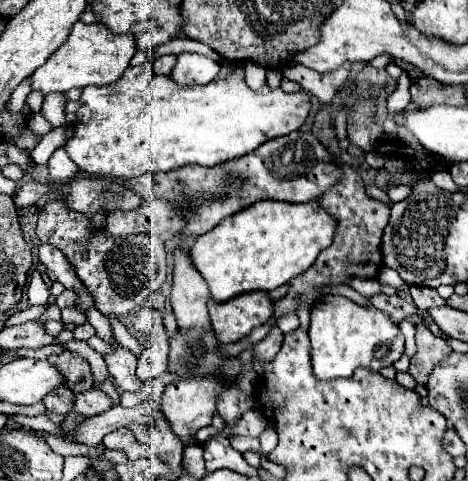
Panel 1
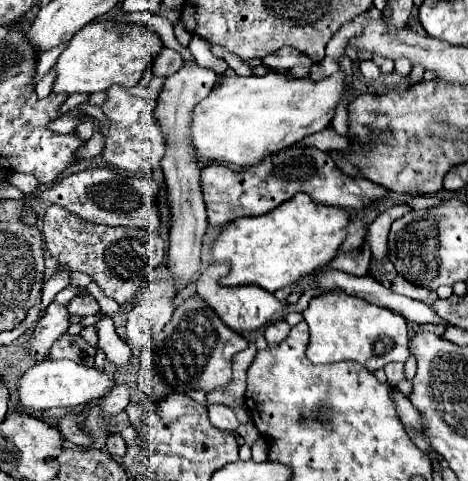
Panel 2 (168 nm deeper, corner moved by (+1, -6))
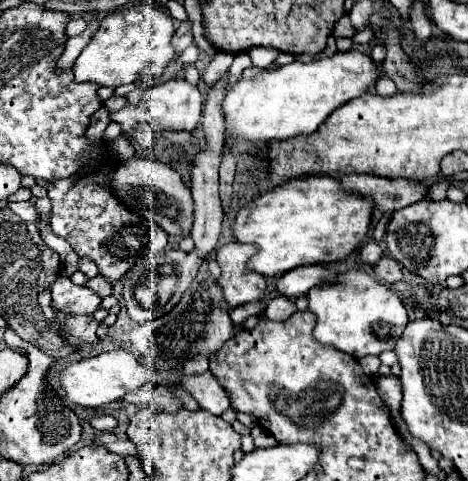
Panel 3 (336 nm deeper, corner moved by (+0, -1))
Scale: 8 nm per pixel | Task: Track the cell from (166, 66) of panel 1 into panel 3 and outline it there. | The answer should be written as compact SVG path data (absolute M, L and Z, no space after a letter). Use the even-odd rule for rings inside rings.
M179 24L175 34L173 34L173 40L171 40L173 48L177 54L183 54L183 50L187 50L189 44L193 44L193 34L191 34L191 26L189 24Z

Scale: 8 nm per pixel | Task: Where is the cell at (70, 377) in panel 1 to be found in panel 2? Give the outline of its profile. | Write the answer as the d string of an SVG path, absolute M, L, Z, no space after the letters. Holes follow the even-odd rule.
M64 333L50 349L50 359L72 359L76 363L84 363L84 365L94 365L94 355L96 355L96 347L92 347L90 343L86 343L80 335L68 335Z

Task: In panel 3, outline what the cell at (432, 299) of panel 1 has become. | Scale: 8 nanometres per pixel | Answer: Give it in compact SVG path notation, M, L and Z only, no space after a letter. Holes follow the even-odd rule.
M383 256L383 258L379 260L379 264L373 266L373 270L375 270L375 274L377 274L379 278L383 278L387 284L397 284L397 282L403 280L401 266L399 266L393 258Z

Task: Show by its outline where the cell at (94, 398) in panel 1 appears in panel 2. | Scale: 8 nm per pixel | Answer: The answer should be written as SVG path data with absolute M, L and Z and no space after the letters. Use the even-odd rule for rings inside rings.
M116 385L112 395L108 395L108 399L102 399L100 407L104 413L120 413L130 403L130 397L132 397L132 393L130 393L128 385Z

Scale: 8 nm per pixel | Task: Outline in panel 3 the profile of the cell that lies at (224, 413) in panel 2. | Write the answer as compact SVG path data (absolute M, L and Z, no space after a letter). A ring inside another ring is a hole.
M205 372L203 376L195 376L195 378L183 376L181 378L181 386L197 398L197 402L199 402L199 406L203 410L209 410L215 416L221 416L231 406L225 390L213 378L211 372Z

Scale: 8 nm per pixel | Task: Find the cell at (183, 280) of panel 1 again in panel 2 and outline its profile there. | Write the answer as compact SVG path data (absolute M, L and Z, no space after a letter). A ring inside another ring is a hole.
M184 65L178 73L166 77L164 89L158 95L154 119L164 133L166 153L162 159L162 171L168 187L168 201L172 213L172 229L170 229L170 247L168 247L168 265L170 273L178 283L190 283L198 279L200 271L200 253L202 253L202 237L208 229L206 209L200 189L200 159L192 149L190 141L190 123L194 107L212 91L216 83L216 73L204 67Z

